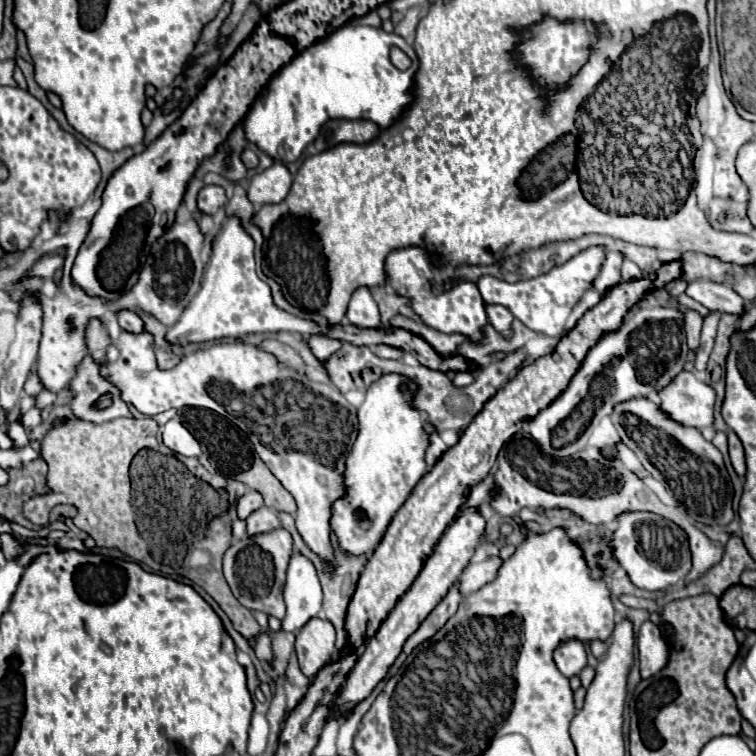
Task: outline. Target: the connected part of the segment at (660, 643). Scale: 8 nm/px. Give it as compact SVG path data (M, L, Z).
M647 620L637 638L639 660L641 660L641 678L649 678L667 664L667 642L661 638L659 626Z

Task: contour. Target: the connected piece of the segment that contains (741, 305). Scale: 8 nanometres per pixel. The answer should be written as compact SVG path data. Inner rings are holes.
M689 282L687 296L701 302L711 312L735 314L741 316L745 312L745 300L727 284L719 282Z

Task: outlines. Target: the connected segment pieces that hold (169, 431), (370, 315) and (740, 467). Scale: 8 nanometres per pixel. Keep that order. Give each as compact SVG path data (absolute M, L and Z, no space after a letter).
M175 416L173 420L169 420L163 426L163 442L167 448L171 448L177 454L183 456L191 456L191 458L199 458L201 456L201 448L199 442L191 436L191 432L181 424L179 416Z
M361 286L353 292L347 308L347 318L351 324L361 328L381 328L377 302L373 300L371 290L367 286Z
M731 430L729 432L729 457L736 473L743 477L746 474L745 453L741 440L737 434Z

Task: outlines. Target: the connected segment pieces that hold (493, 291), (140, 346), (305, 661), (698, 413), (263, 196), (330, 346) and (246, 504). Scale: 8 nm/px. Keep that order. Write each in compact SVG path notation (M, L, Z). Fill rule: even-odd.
M601 246L587 248L567 260L567 264L561 264L557 268L551 268L547 274L541 274L537 278L519 280L515 284L507 284L505 280L499 280L495 276L481 276L479 278L479 292L483 296L485 304L503 304L511 308L511 312L533 332L541 332L547 336L561 336L565 330L565 324L581 300L581 296L591 288L591 280L599 274L601 262L603 262L605 250Z
M99 318L89 320L85 328L85 344L87 344L89 356L99 366L101 376L109 380L113 386L117 386L117 390L121 392L121 400L127 404L133 404L143 416L155 416L169 408L175 408L175 410L181 410L187 406L207 408L227 418L231 424L235 424L245 434L249 434L249 440L255 452L259 454L259 458L267 464L267 468L291 492L291 496L297 502L297 514L295 514L297 532L301 534L305 544L321 558L325 572L333 574L337 570L335 554L331 546L333 502L343 498L347 492L345 460L355 444L359 422L357 422L357 410L345 400L345 396L333 384L313 382L293 368L281 368L279 360L271 352L265 352L249 344L215 342L215 344L209 344L207 348L185 354L181 362L173 366L171 370L161 370L155 360L151 332L143 330L139 334L133 334L133 332L121 330L119 338L113 340ZM109 346L117 346L119 350L119 358L115 362L107 358ZM273 390L281 390L281 396L283 396L281 402L273 404Z
M309 620L297 634L295 650L301 672L307 678L315 678L321 668L337 660L335 628L331 628L327 620Z
M681 372L671 386L659 392L659 396L663 412L667 412L673 420L699 430L713 426L715 390L701 382L693 372Z
M275 162L265 172L259 172L251 178L251 186L247 190L247 198L255 206L281 202L291 188L291 174L287 166Z
M309 336L307 338L307 346L311 348L311 352L315 354L315 358L319 362L327 362L341 348L341 342L339 340L331 340L327 336Z
M249 490L241 500L239 500L239 506L237 506L237 516L241 520L247 520L247 516L255 510L259 510L263 506L263 498L259 496L259 492L253 492Z

